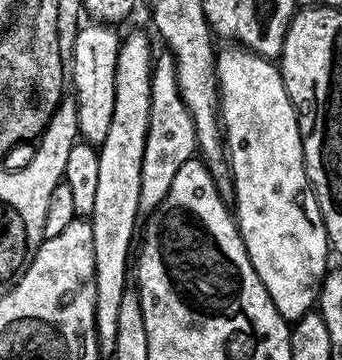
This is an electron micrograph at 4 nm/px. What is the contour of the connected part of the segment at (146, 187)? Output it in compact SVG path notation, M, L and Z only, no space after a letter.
M165 51L153 62L151 75L151 119L147 123L147 147L143 147L143 175L139 178L139 214L154 213L167 199L167 191L171 191L171 182L183 163L194 160L198 152L195 123L187 111L187 103L183 103L183 95L179 95L177 72L173 62L173 54Z

